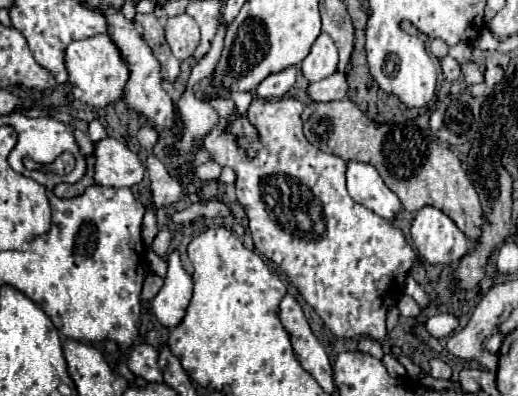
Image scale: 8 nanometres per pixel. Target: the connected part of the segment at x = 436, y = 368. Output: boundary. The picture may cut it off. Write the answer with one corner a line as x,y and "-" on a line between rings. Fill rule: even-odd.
430,360
430,374
434,376
434,378
442,378
442,380
448,380
450,376
452,376
452,370
450,370
450,366
446,364
446,362
442,362
442,360

